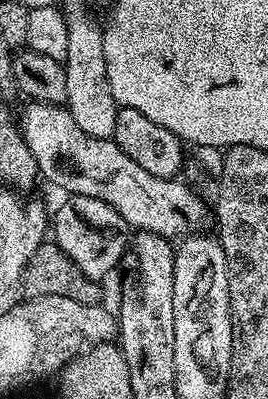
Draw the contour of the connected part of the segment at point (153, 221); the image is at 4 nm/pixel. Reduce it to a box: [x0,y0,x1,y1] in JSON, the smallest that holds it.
[18,100,204,240]

